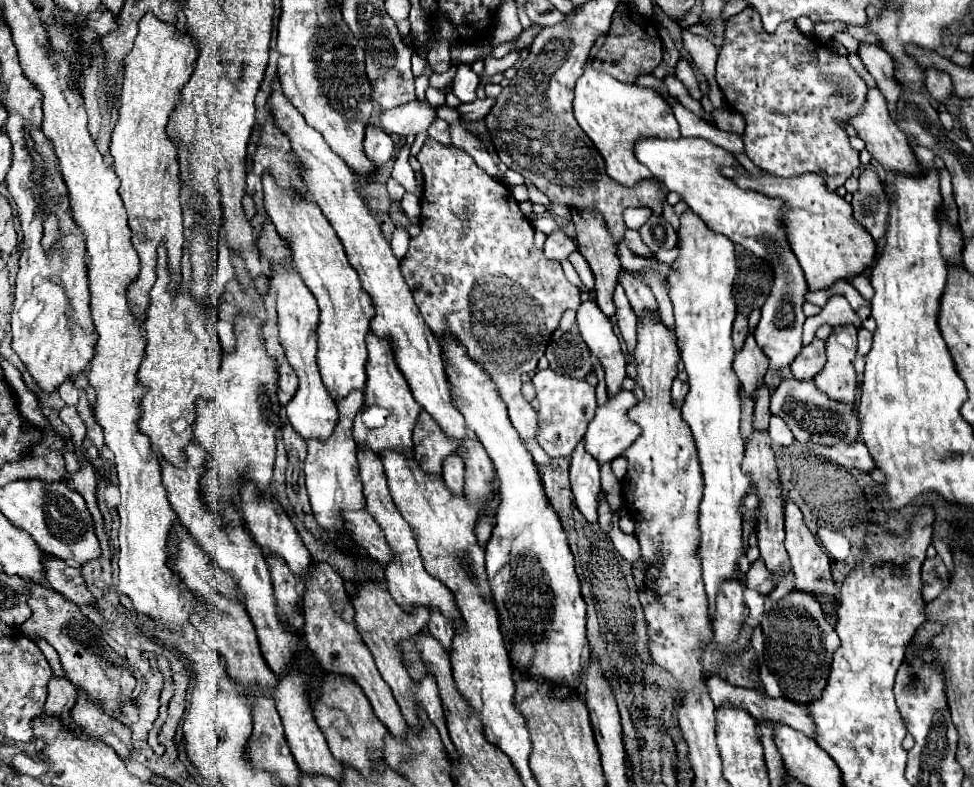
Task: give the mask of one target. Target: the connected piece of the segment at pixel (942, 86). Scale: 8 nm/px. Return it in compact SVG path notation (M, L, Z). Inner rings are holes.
M926 69L926 89L938 103L946 103L954 93L950 75L936 69Z

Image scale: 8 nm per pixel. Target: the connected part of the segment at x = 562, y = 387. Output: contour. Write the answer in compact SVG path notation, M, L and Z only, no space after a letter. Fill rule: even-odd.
M550 367L544 371L536 371L536 375L532 377L532 383L536 389L536 399L540 403L540 409L538 409L538 419L540 419L538 443L550 457L570 459L570 455L574 453L574 447L582 441L590 419L594 417L594 411L596 411L594 387L590 383L586 383L584 379L558 375Z

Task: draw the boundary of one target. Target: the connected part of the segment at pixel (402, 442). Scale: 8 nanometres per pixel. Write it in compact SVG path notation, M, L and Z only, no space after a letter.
M374 333L368 335L366 343L368 343L368 365L366 365L368 383L364 391L364 405L354 421L354 441L358 443L358 447L366 447L376 455L382 455L384 451L398 451L410 457L414 447L412 431L422 407L410 395L410 387L406 387L406 379L402 379L402 373L398 371L394 357L390 355L390 347L382 343L382 339L378 339Z

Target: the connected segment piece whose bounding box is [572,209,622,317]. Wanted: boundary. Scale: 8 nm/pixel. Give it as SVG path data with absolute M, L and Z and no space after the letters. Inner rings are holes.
M572 209L572 221L576 225L576 239L578 239L578 251L584 255L584 259L588 261L594 279L596 279L596 303L602 309L604 315L614 315L614 301L612 301L612 293L614 293L614 285L616 285L616 277L622 269L620 259L616 257L616 249L614 249L614 241L610 237L610 233L606 231L604 219L602 215L594 215L594 211L580 211L580 209Z

